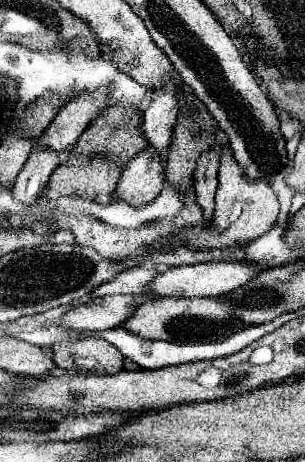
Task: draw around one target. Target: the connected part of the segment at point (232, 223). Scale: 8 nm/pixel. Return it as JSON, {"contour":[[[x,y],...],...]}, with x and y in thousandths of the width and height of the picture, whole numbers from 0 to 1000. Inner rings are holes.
{"contour":[[[738,316],[718,368],[718,429],[705,459],[672,494],[600,494],[554,511],[554,528],[620,528],[626,537],[744,537],[790,524],[830,524],[882,502],[915,468],[915,437],[902,416],[869,390],[816,390],[784,368],[764,329]]]}

